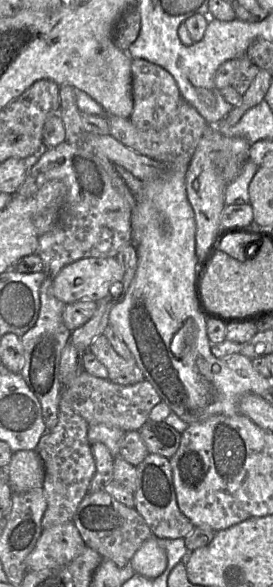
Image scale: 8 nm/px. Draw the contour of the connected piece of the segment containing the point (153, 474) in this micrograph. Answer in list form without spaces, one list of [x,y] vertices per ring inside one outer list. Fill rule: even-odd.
[[[150,453],[138,466],[137,488],[134,492],[135,509],[144,518],[156,538],[185,538],[195,526],[180,511],[173,485],[170,459]]]

